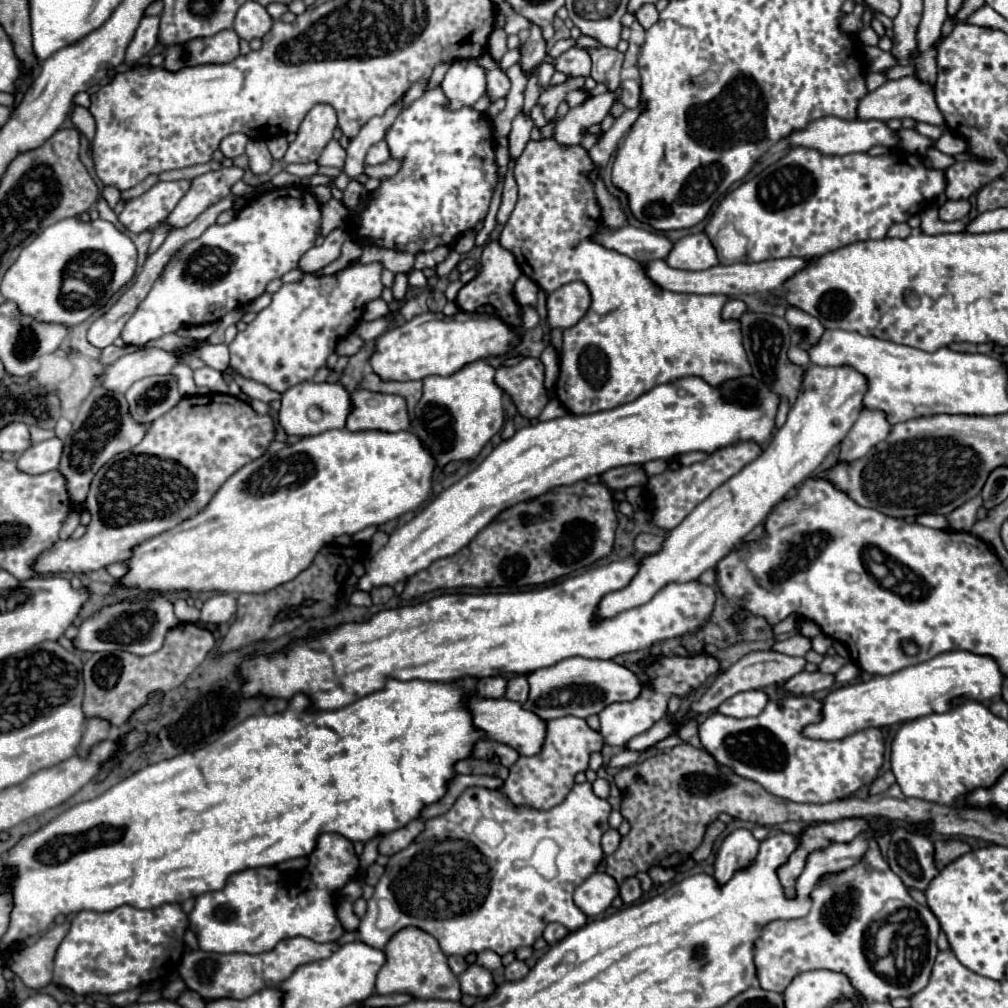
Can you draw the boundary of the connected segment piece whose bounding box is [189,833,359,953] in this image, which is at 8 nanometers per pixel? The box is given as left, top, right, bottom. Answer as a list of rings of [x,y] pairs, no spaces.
[[[325,833],[319,837],[317,849],[309,855],[309,865],[303,873],[285,877],[273,867],[259,867],[233,873],[221,891],[203,893],[201,897],[197,897],[195,909],[189,915],[189,925],[199,939],[199,949],[213,953],[263,953],[273,949],[273,945],[277,945],[279,941],[297,935],[313,939],[317,943],[337,941],[343,935],[343,927],[335,915],[333,893],[357,875],[357,867],[359,859],[355,857],[353,843],[341,835]]]

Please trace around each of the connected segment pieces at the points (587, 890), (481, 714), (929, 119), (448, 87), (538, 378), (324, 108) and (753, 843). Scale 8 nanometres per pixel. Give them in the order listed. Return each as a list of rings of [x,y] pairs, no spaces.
[[[593,873],[575,889],[573,901],[587,917],[595,917],[603,913],[617,895],[619,895],[619,885],[611,875]]]
[[[471,699],[469,709],[473,709],[473,723],[479,729],[485,729],[489,739],[495,739],[499,743],[507,743],[513,749],[517,749],[519,755],[525,755],[525,757],[541,753],[543,743],[545,743],[547,723],[539,715],[535,715],[533,711],[523,709],[521,703],[515,703],[515,701],[509,701],[509,699],[501,699],[501,701]]]
[[[917,75],[911,77],[903,77],[897,81],[887,81],[885,85],[881,85],[879,89],[875,89],[873,93],[867,93],[861,101],[859,101],[859,119],[869,121],[869,119],[879,119],[879,121],[889,121],[889,119],[905,119],[911,117],[915,121],[925,121],[931,125],[943,125],[943,117],[939,119],[939,107],[935,103],[935,91],[933,85],[923,81]]]
[[[475,59],[455,61],[447,71],[441,87],[451,101],[451,109],[459,109],[461,105],[473,105],[479,97],[485,95],[487,69]]]
[[[525,357],[515,367],[499,367],[495,383],[513,399],[519,415],[535,419],[549,403],[545,391],[545,367],[541,359]]]
[[[317,103],[301,121],[297,129],[297,137],[289,143],[289,149],[283,157],[285,163],[311,163],[317,159],[317,153],[327,145],[333,137],[333,129],[337,125],[337,115],[331,105]]]
[[[735,829],[733,833],[729,833],[721,841],[715,857],[717,881],[729,881],[729,877],[733,877],[733,869],[737,869],[737,865],[745,865],[745,861],[749,861],[749,857],[753,857],[757,849],[759,841],[751,835],[749,829]]]

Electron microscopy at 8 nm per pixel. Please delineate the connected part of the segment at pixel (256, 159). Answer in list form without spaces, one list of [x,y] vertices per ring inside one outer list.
[[[251,139],[247,143],[247,157],[249,157],[249,169],[255,175],[263,175],[271,169],[273,159],[271,159],[271,153],[263,139]]]

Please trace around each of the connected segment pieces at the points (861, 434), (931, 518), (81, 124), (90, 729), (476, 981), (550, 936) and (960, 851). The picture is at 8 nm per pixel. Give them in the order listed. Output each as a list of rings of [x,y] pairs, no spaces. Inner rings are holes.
[[[863,409],[847,437],[841,441],[839,461],[855,461],[869,453],[873,445],[883,441],[891,431],[887,415],[879,409]]]
[[[927,513],[927,515],[921,515],[921,517],[917,517],[917,521],[919,521],[921,525],[925,525],[925,527],[931,527],[931,529],[941,529],[941,531],[949,529],[947,517],[937,517],[937,515],[931,515],[931,513]]]
[[[75,105],[71,119],[73,119],[75,127],[77,127],[81,133],[85,133],[87,139],[93,139],[93,135],[95,135],[95,119],[93,119],[93,115],[89,113],[89,109]]]
[[[89,717],[87,723],[85,723],[85,733],[83,733],[83,739],[81,739],[81,747],[77,751],[79,757],[87,757],[89,751],[103,743],[105,739],[109,739],[113,733],[113,725],[107,721],[107,719],[101,719],[101,717]]]
[[[471,965],[465,973],[461,973],[459,983],[461,983],[461,993],[473,997],[487,997],[495,989],[491,973],[479,965]]]
[[[549,923],[547,927],[545,927],[545,931],[543,931],[543,939],[551,945],[551,943],[557,943],[557,941],[561,941],[561,937],[565,937],[569,931],[561,925],[561,923]]]
[[[939,839],[939,841],[935,841],[935,861],[937,861],[937,867],[943,869],[949,863],[953,863],[955,859],[959,859],[961,855],[969,853],[969,851],[971,851],[971,847],[965,841],[959,841],[959,839]]]

